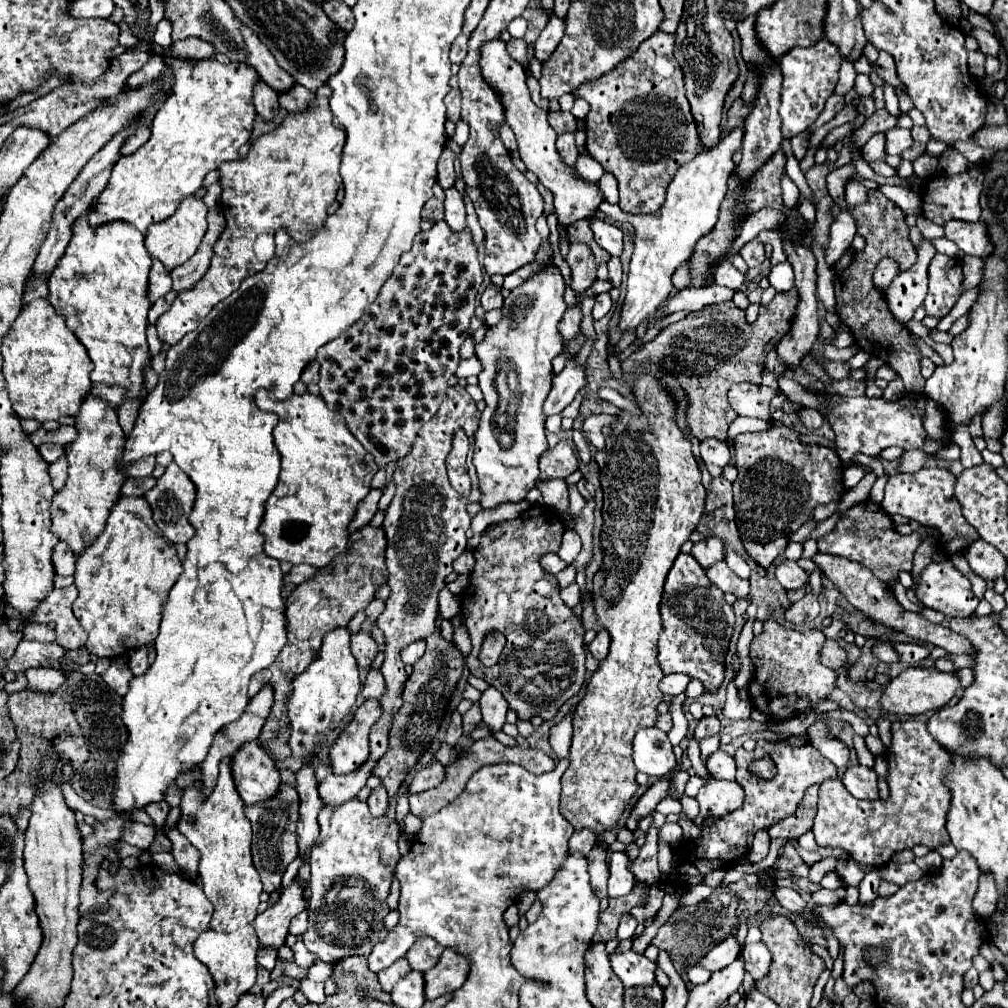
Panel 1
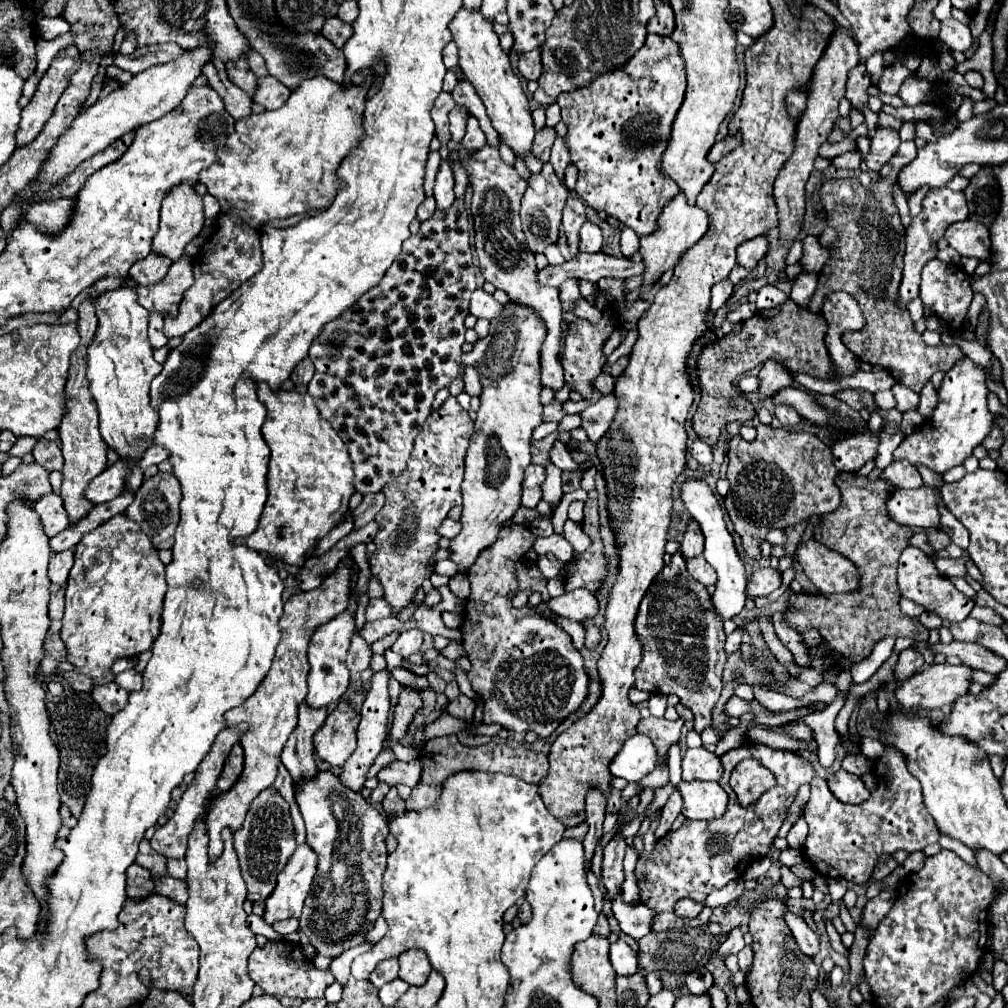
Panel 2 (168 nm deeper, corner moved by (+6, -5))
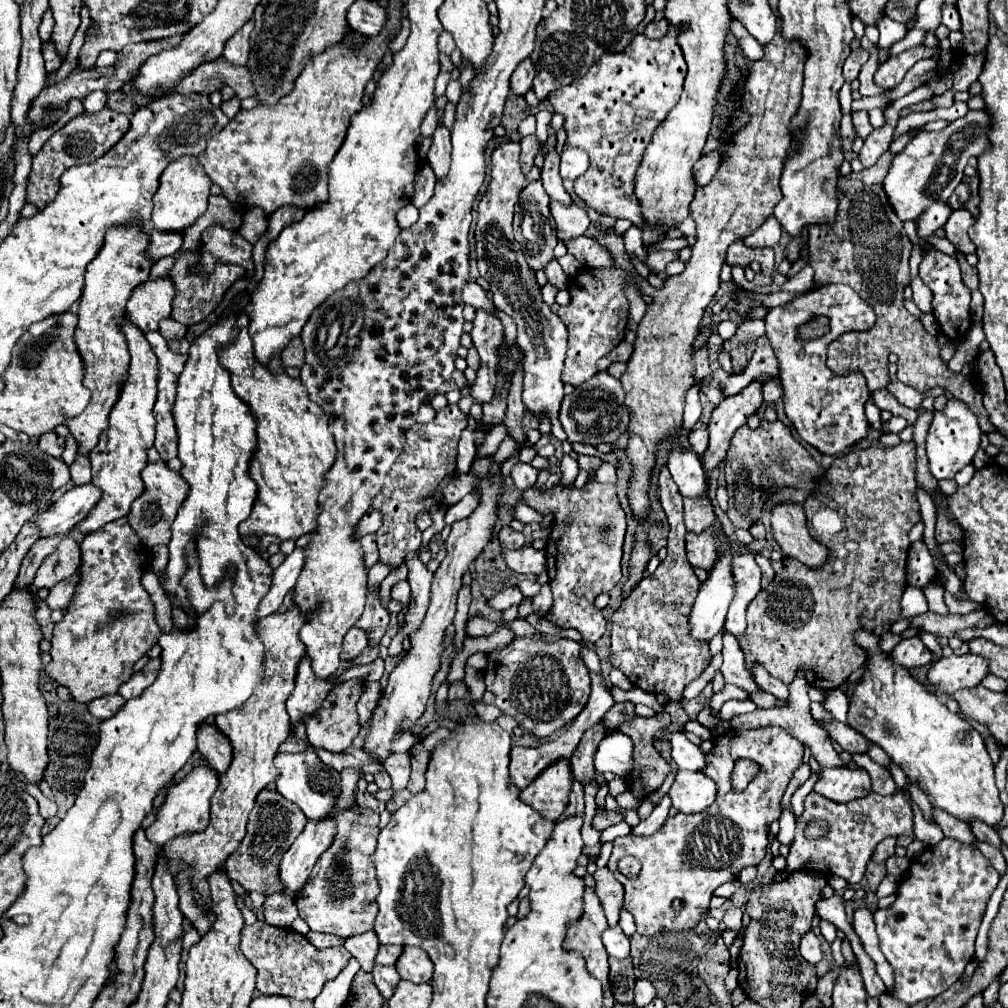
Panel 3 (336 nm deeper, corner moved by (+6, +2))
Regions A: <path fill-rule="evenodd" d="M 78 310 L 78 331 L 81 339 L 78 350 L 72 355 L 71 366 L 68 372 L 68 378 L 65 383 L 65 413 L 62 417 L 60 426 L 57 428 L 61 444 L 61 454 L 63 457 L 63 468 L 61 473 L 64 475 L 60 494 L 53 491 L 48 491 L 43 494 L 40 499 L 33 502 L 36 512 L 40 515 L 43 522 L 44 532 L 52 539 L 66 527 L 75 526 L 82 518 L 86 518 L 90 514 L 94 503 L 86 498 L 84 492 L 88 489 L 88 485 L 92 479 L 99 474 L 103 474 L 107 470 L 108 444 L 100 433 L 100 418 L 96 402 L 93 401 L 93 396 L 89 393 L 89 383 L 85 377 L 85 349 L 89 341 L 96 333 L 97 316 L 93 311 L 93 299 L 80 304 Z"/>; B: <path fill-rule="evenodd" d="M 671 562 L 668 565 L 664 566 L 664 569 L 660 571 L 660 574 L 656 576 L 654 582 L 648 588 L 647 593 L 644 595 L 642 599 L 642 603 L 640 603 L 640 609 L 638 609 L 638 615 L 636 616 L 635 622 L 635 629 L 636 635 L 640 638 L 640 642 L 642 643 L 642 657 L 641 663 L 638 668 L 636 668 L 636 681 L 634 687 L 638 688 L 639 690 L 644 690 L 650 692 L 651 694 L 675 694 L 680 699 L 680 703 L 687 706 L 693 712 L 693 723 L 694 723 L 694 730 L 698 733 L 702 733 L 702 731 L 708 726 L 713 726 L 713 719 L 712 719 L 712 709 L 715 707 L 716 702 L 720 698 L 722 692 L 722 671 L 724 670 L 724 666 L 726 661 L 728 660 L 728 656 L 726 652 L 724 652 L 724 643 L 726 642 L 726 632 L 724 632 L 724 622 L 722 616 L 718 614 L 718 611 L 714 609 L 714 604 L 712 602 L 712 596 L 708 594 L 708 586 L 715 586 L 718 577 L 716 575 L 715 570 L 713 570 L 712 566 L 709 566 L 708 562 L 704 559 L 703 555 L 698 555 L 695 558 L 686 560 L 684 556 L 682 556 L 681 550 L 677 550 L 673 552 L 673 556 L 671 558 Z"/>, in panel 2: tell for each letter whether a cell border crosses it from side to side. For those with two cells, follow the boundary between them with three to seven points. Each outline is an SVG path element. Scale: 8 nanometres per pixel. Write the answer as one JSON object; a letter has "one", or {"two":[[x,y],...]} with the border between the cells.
{"A":{"two":[[60,494],[59,496],[67,514],[69,526]]},"B":{"two":[[686,560],[687,571],[705,588]]}}

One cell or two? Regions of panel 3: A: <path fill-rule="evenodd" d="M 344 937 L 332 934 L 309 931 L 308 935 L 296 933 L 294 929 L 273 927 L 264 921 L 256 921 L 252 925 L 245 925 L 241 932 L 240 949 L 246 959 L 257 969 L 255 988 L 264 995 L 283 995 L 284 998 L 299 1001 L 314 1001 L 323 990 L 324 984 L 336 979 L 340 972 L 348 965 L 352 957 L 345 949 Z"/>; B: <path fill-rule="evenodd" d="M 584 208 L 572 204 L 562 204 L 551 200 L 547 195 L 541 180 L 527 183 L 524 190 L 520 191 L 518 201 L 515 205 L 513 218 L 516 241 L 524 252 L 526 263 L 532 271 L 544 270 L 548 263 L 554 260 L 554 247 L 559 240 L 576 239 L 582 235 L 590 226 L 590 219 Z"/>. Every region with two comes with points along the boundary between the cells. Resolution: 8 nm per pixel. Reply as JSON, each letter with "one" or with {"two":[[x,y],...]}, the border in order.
{"A":{"two":[[304,936],[317,948],[342,946]]},"B":{"two":[[551,200],[548,204],[548,212],[555,227],[555,235],[559,239]]}}

